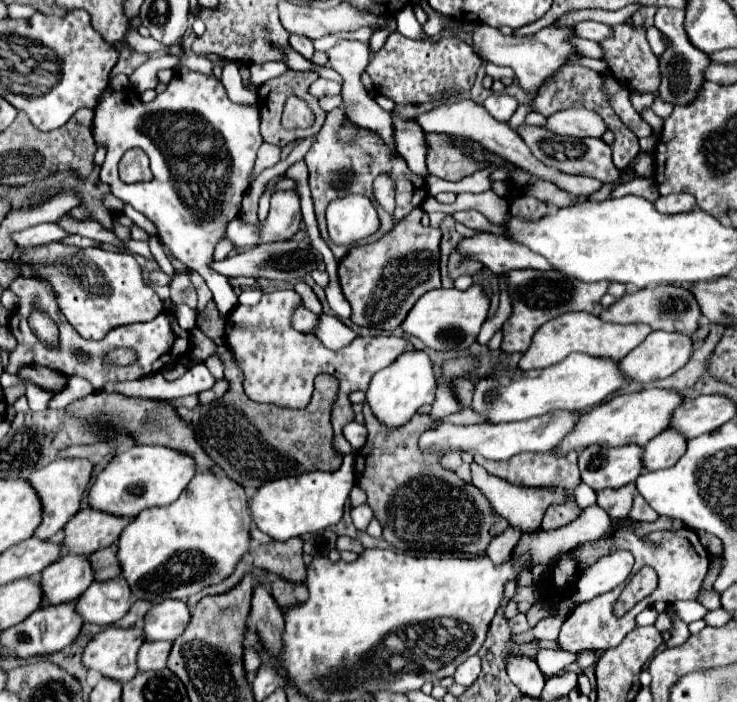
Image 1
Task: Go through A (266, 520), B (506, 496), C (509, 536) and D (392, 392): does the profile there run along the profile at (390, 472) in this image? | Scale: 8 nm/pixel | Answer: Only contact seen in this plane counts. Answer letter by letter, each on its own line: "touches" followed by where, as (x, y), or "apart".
A: touches (353, 469)
B: touches (490, 504)
C: touches (492, 539)
D: touches (382, 423)

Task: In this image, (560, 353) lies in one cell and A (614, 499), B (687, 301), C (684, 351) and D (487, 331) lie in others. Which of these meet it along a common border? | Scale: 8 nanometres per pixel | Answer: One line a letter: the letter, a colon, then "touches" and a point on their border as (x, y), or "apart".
A: apart
B: touches (625, 324)
C: touches (635, 347)
D: apart

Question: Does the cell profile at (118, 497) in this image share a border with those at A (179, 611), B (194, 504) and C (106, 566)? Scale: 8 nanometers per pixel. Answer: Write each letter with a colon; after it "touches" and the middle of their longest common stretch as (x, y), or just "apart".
A: apart
B: touches (166, 505)
C: apart

